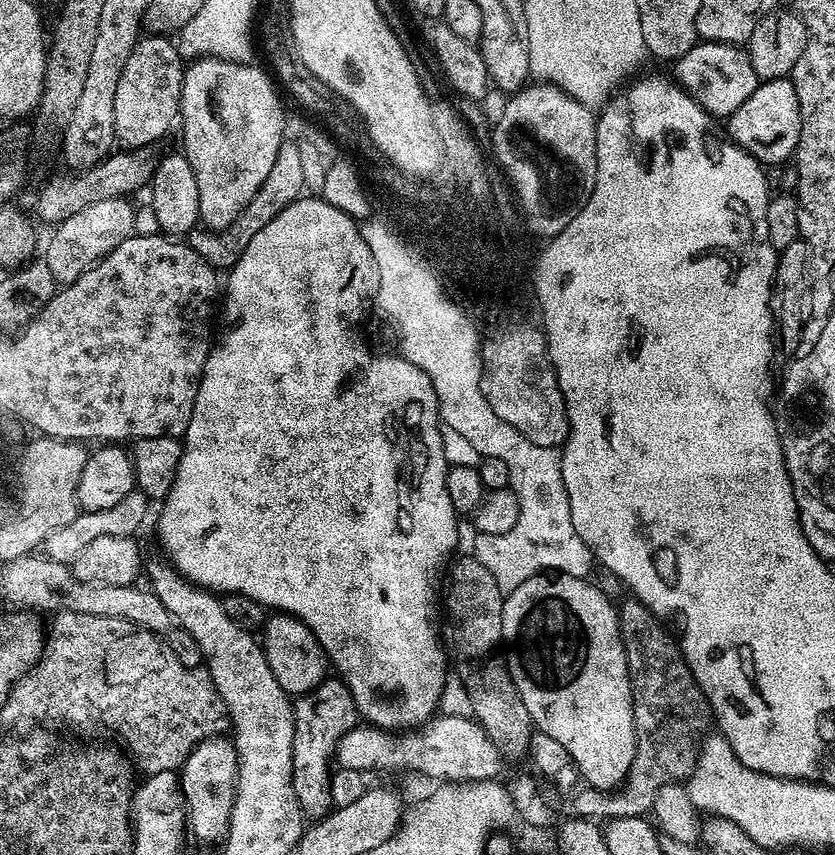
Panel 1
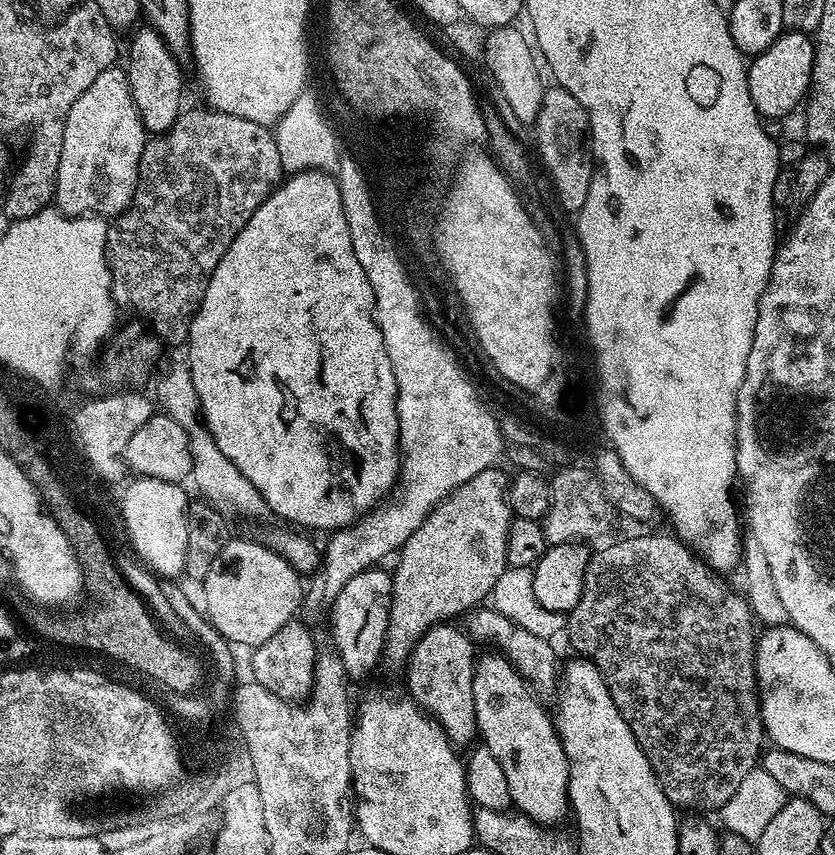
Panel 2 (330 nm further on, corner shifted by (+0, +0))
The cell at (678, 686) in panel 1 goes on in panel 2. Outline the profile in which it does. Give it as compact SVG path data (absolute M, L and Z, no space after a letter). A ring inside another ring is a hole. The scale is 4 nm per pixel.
M675 535L668 536L632 536L629 540L620 540L617 544L608 544L605 548L600 548L597 552L593 551L588 559L588 572L584 575L584 585L582 586L582 594L578 598L578 606L574 606L572 611L566 616L566 637L572 643L573 653L579 654L585 660L591 660L595 664L596 669L602 674L602 678L606 682L606 686L610 690L610 694L614 698L614 704L618 706L618 710L622 714L622 718L626 718L626 722L630 726L630 730L634 734L634 738L638 742L638 746L646 754L646 758L650 762L650 766L654 770L656 780L660 784L662 794L666 794L666 798L677 809L683 810L704 810L700 808L712 808L719 810L726 802L730 802L730 798L734 798L734 790L738 790L738 786L742 786L742 778L746 778L746 774L750 774L752 769L757 767L761 757L762 749L766 744L766 733L764 730L764 719L760 717L760 697L756 683L756 641L758 639L757 629L752 629L754 625L754 615L752 609L748 605L748 601L740 592L730 587L729 581L723 575L717 574L713 569L709 568L707 563L692 548L684 543L683 540Z

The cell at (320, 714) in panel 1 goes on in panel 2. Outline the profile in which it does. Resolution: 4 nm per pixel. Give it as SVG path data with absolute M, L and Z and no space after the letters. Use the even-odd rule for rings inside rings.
M373 566L367 568L365 572L358 573L354 575L354 578L347 582L346 586L342 588L341 594L339 594L337 601L334 602L332 611L330 613L330 621L332 620L332 644L331 647L334 649L337 656L344 664L344 671L353 681L360 680L363 676L368 676L371 674L372 670L375 668L376 663L379 665L381 663L382 657L384 655L384 641L388 638L388 619L390 618L390 606L392 605L392 578L391 575L386 571L383 572L383 567Z

